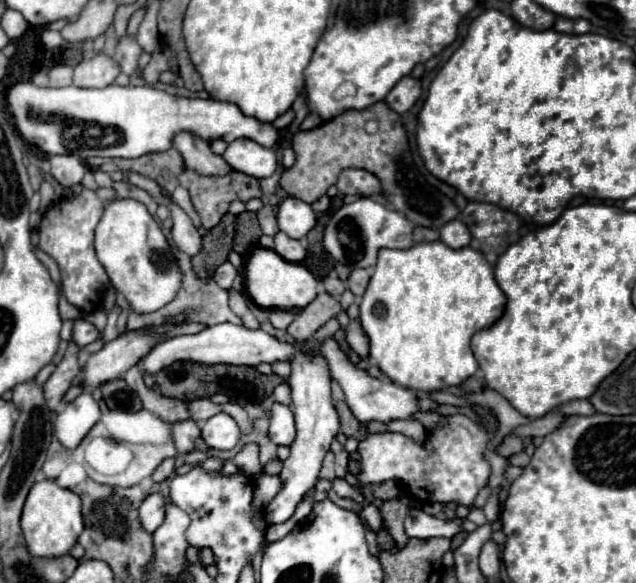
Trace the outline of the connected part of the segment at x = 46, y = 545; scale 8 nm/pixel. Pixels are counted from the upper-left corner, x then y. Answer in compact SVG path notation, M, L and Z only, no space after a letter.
M40 479L28 493L22 511L22 533L28 545L28 551L34 557L64 557L76 545L78 537L84 531L82 523L82 503L76 493L70 489L62 489L52 479Z

